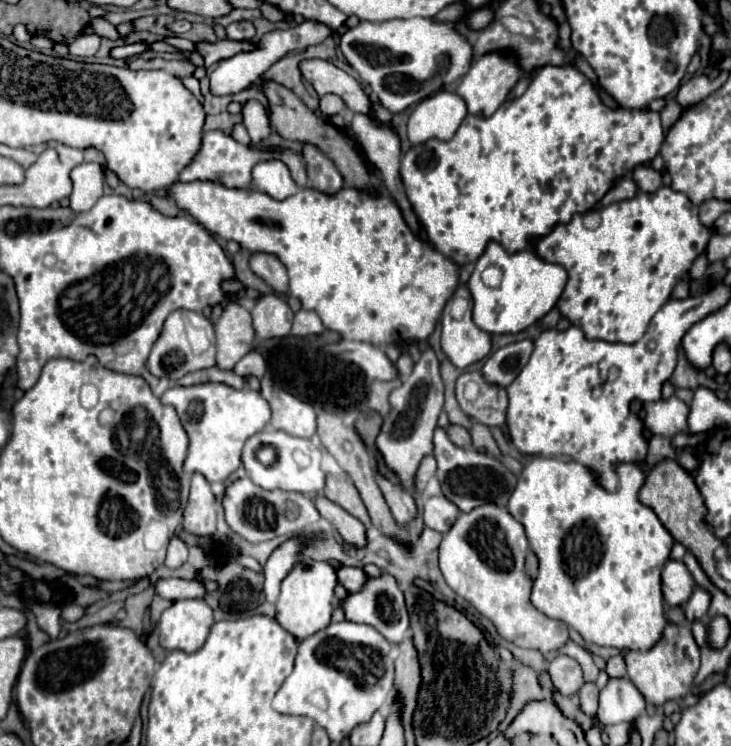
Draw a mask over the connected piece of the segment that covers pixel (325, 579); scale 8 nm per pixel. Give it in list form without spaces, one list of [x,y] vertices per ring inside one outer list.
[[[302,561],[296,563],[282,579],[280,597],[276,601],[276,621],[292,633],[298,641],[330,625],[332,609],[336,605],[336,569],[326,561]]]

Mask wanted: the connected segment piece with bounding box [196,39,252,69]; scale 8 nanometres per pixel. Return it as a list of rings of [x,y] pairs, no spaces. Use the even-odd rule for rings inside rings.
[[[198,41],[196,43],[196,51],[204,57],[204,67],[210,69],[214,63],[222,61],[224,57],[232,57],[232,53],[240,53],[240,49],[252,49],[252,43],[248,41],[216,41],[216,43],[208,43],[208,41]]]

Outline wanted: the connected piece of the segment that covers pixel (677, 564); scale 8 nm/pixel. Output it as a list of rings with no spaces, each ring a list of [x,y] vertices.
[[[668,561],[662,569],[662,597],[668,607],[682,605],[690,595],[696,583],[692,581],[692,575],[688,573],[686,565],[682,561]]]

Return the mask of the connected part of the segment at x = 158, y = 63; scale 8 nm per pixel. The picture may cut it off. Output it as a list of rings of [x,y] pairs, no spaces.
[[[154,59],[154,69],[166,69],[166,71],[170,71],[172,75],[176,75],[176,77],[186,77],[186,75],[190,75],[192,71],[194,71],[194,65],[190,63],[190,61],[164,61],[164,59]]]

